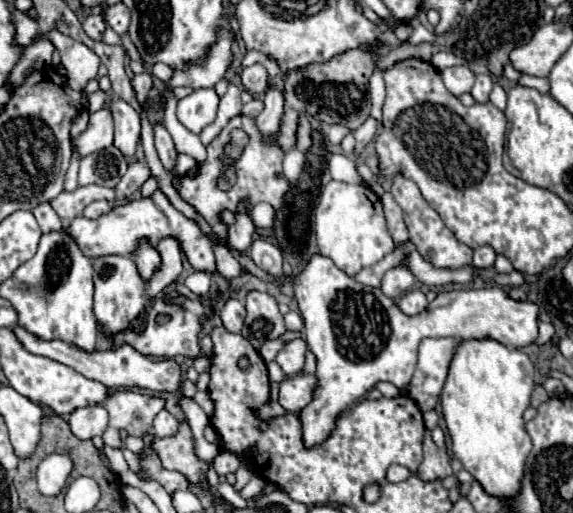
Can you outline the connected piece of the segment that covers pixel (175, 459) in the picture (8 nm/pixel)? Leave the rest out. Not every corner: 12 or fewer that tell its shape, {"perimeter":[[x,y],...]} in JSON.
{"perimeter":[[188,423],[174,437],[154,437],[152,451],[164,469],[180,471],[190,483],[206,475],[194,453]]}

